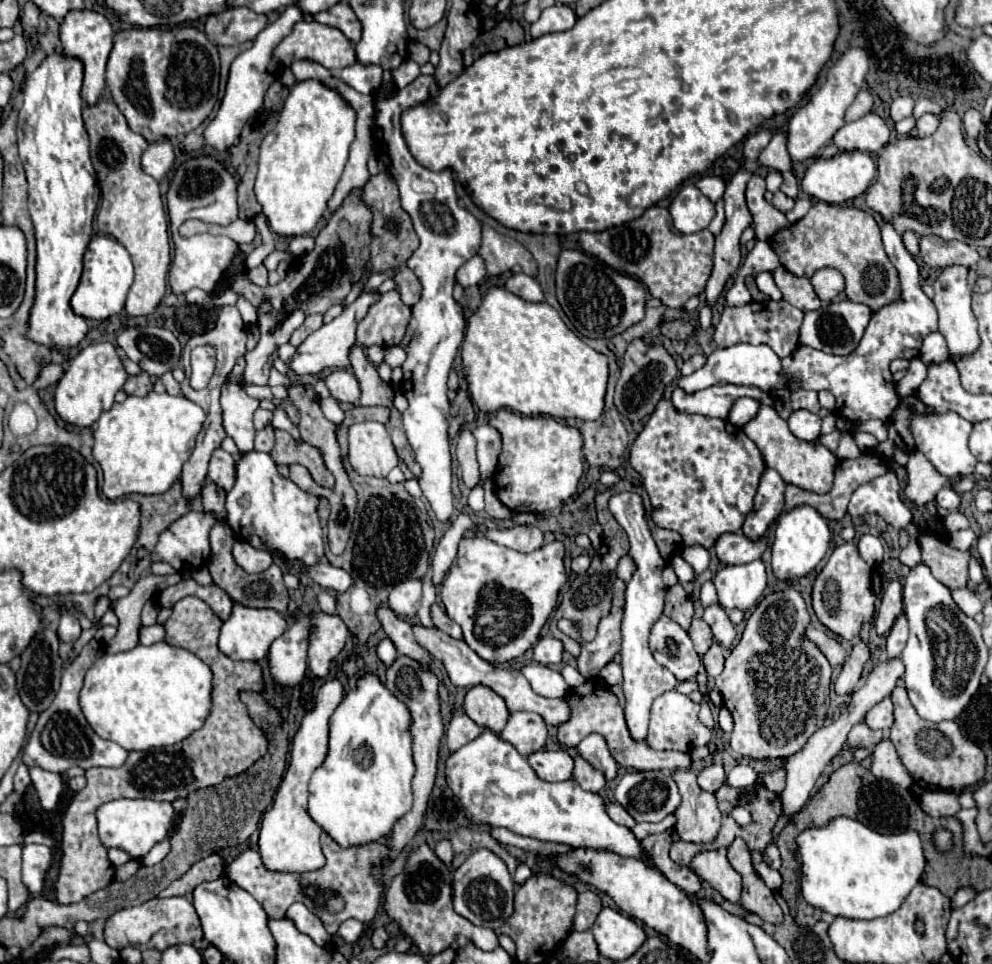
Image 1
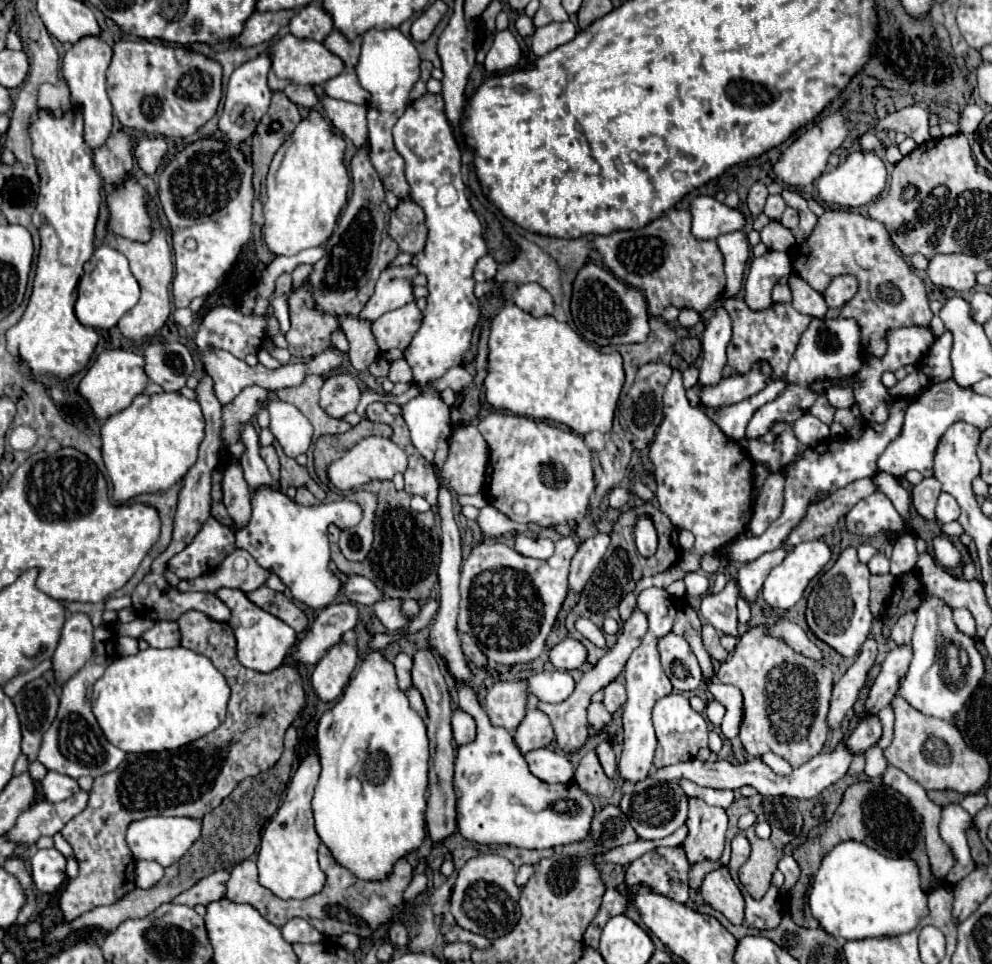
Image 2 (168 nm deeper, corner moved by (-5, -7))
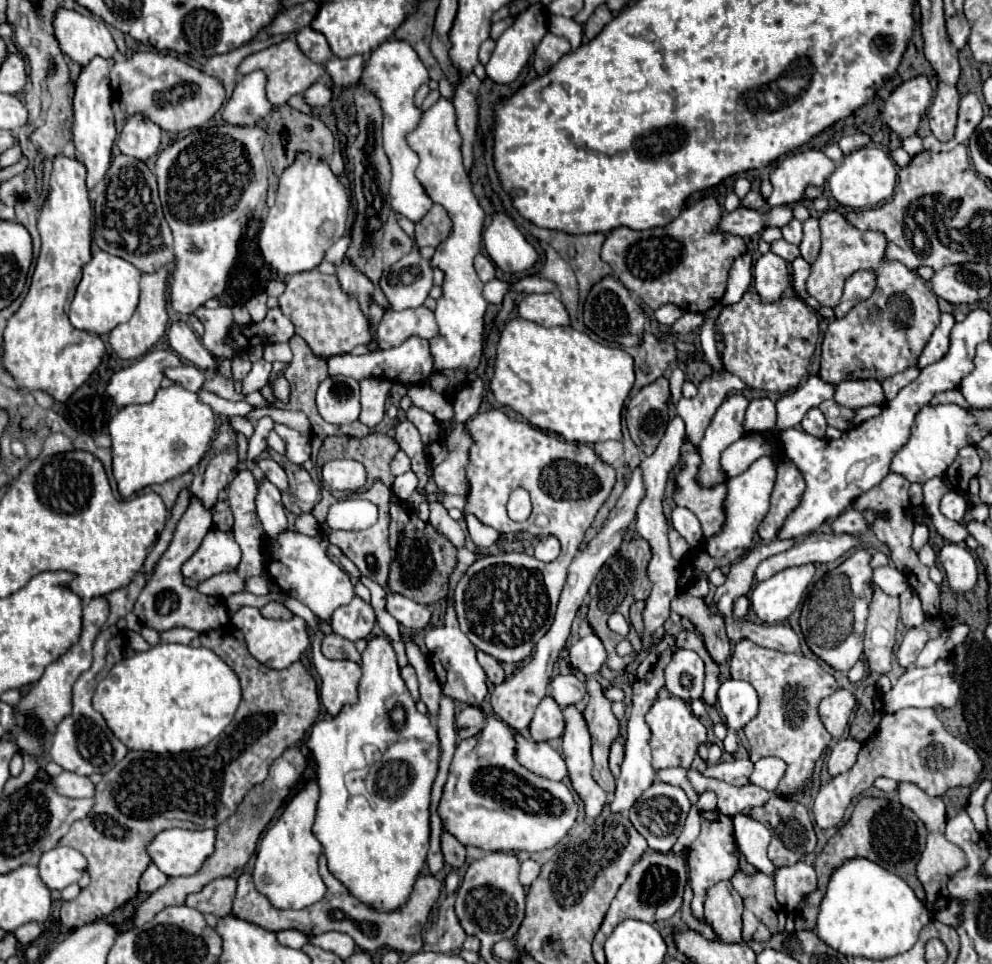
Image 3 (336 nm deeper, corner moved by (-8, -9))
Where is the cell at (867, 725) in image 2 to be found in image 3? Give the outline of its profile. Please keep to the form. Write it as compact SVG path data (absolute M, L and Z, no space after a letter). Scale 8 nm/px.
M847 737L847 739L839 741L833 747L833 751L829 755L829 763L827 763L831 777L849 771L855 765L855 759L857 759L861 747L863 747L863 743L857 741L857 739L853 739L853 737Z

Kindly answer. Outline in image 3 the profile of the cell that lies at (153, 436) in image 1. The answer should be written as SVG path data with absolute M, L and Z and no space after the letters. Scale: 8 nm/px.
M181 385L159 389L155 399L147 405L123 407L109 423L113 441L113 477L121 497L131 497L149 485L167 483L187 473L209 449L215 427L217 423L211 407L199 403L197 395Z

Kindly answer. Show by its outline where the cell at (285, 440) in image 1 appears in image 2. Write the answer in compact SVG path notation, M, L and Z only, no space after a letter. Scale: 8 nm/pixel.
M274 443L274 449L280 457L280 465L282 465L282 487L306 487L316 499L324 499L324 491L312 481L312 477L308 475L306 467L300 467L294 459L286 457L282 447L278 443Z

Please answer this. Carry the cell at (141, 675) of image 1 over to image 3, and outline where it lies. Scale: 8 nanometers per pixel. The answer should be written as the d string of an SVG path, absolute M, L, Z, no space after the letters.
M169 643L153 645L145 653L135 653L115 663L93 695L93 707L105 717L107 727L127 749L153 753L181 753L207 745L231 723L239 701L241 687L237 675L211 649Z

